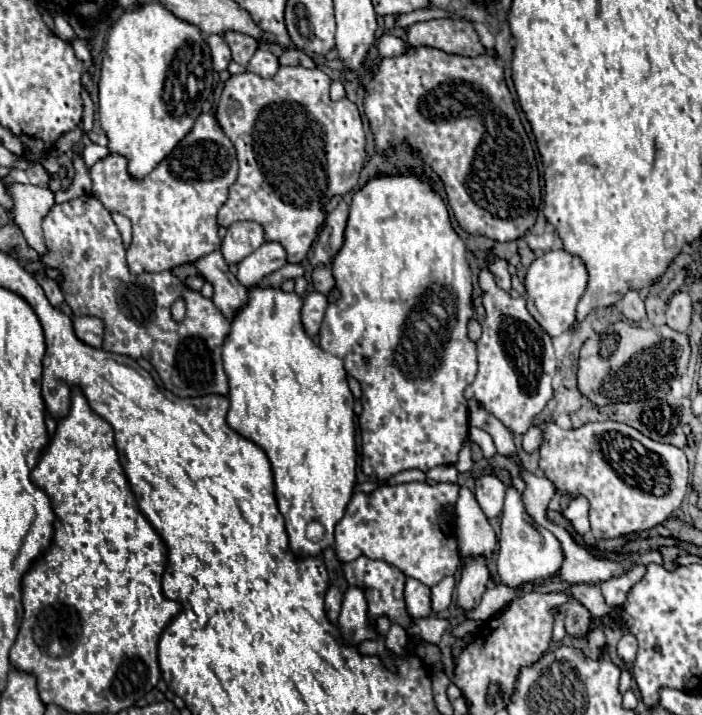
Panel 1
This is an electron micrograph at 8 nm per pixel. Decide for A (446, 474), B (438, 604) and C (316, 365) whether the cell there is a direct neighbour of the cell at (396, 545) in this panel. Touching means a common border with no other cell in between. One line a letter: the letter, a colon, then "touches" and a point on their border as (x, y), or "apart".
A: touches (441, 481)
B: touches (441, 580)
C: touches (341, 519)

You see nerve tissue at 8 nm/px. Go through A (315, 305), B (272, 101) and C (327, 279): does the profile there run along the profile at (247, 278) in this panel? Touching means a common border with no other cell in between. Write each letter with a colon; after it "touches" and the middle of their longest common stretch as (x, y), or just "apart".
A: apart
B: touches (283, 247)
C: apart

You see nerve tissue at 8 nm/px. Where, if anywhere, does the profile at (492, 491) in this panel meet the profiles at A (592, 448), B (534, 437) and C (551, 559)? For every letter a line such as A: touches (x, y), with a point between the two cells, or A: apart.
A: apart
B: apart
C: touches (503, 500)

